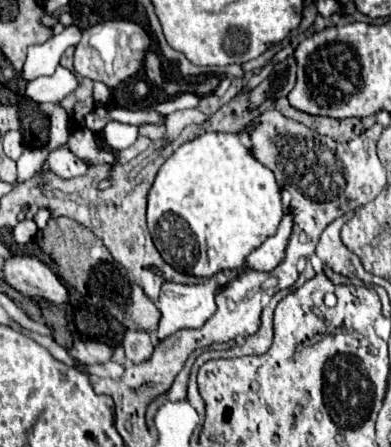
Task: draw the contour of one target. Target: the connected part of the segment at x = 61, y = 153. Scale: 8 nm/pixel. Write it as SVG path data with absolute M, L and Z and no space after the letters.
M59 146L59 148L51 150L49 158L47 158L47 164L61 178L83 176L89 170L89 166L69 150L69 146Z

